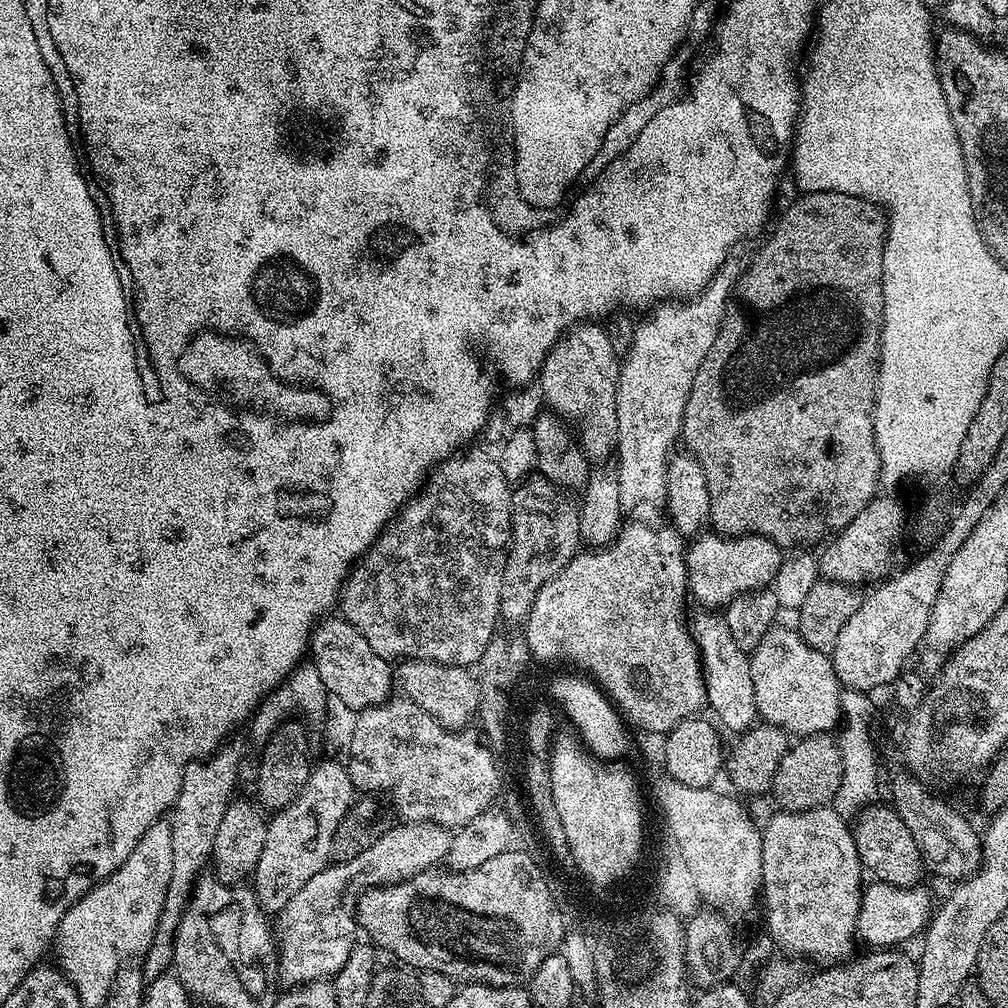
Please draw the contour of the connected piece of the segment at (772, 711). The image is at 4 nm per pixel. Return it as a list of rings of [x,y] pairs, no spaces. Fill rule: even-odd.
[[[780,627],[769,628],[762,642],[758,642],[756,649],[750,653],[750,675],[753,678],[754,702],[759,719],[763,723],[774,725],[775,728],[781,728],[782,731],[796,738],[813,736],[819,732],[831,733],[841,721],[840,693],[842,691],[841,682],[832,669],[832,661],[825,653],[807,645],[795,627]]]

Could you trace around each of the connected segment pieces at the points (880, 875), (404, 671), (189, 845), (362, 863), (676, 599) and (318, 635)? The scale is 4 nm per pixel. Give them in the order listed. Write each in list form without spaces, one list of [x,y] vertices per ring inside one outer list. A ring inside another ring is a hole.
[[[873,803],[864,809],[855,817],[854,827],[852,828],[852,837],[856,843],[858,850],[858,858],[860,859],[860,867],[865,873],[872,875],[873,881],[881,884],[889,884],[890,886],[898,886],[899,888],[915,888],[921,881],[920,875],[925,875],[926,869],[922,858],[918,854],[918,845],[914,843],[914,838],[910,834],[910,830],[906,830],[902,818],[898,818],[898,814],[887,803]]]
[[[405,660],[396,670],[397,683],[407,699],[420,706],[442,726],[452,731],[463,731],[481,709],[480,685],[467,667],[454,667],[429,660]]]
[[[237,738],[227,741],[211,756],[184,767],[184,778],[176,803],[170,809],[172,825],[172,869],[170,886],[166,886],[166,902],[158,918],[156,933],[148,951],[143,953],[142,971],[145,981],[165,975],[172,968],[172,941],[180,925],[188,900],[196,888],[196,881],[205,875],[212,859],[214,837],[218,834],[218,822],[226,814],[228,805],[233,803],[232,791],[240,776],[240,763],[244,760],[244,744]]]
[[[400,822],[400,825],[389,827],[386,834],[382,834],[382,838],[378,838],[378,842],[374,842],[374,846],[370,846],[370,850],[358,854],[358,858],[350,858],[339,862],[329,863],[327,868],[323,868],[318,874],[314,874],[314,878],[310,878],[310,882],[306,882],[306,886],[302,886],[302,890],[298,894],[294,894],[294,898],[290,898],[290,902],[286,902],[286,906],[278,914],[280,920],[280,928],[278,924],[278,976],[281,981],[284,980],[288,986],[299,986],[302,984],[312,984],[315,980],[327,981],[329,978],[335,977],[337,972],[342,970],[342,966],[346,966],[346,958],[350,958],[350,950],[354,950],[354,946],[358,942],[358,925],[356,923],[356,902],[360,899],[367,888],[379,888],[387,884],[399,884],[401,880],[409,880],[411,876],[417,876],[423,872],[435,869],[437,865],[445,859],[448,851],[451,849],[453,833],[449,831],[443,824],[430,824],[427,822]]]
[[[628,522],[621,527],[620,531],[616,533],[616,537],[612,540],[611,544],[602,547],[602,548],[594,548],[591,550],[581,550],[577,552],[576,557],[565,566],[560,573],[558,573],[554,578],[550,578],[550,582],[546,582],[542,586],[542,590],[538,590],[538,598],[534,598],[534,606],[528,612],[528,619],[526,623],[523,625],[522,635],[524,636],[526,642],[528,643],[529,650],[531,652],[531,659],[533,661],[538,662],[541,660],[544,664],[560,664],[565,660],[568,664],[573,664],[571,666],[573,669],[579,670],[581,673],[587,674],[593,681],[596,682],[603,689],[605,695],[608,696],[608,699],[612,701],[615,705],[617,711],[623,717],[625,721],[631,727],[636,727],[636,730],[640,732],[663,732],[667,734],[669,730],[675,726],[678,722],[682,722],[683,720],[688,720],[694,715],[697,715],[701,710],[700,707],[703,709],[705,707],[706,701],[708,699],[708,695],[706,694],[706,686],[704,685],[704,674],[701,668],[701,658],[699,651],[697,649],[696,641],[690,638],[690,628],[689,625],[686,623],[686,616],[684,620],[684,596],[685,600],[686,597],[689,595],[688,590],[688,567],[686,566],[686,562],[684,561],[686,555],[686,540],[685,537],[681,536],[679,533],[675,531],[675,529],[671,526],[665,526],[665,528],[652,528],[656,527],[653,526],[651,523],[648,522]]]
[[[332,614],[319,621],[310,637],[310,662],[322,677],[329,696],[341,699],[353,710],[373,708],[393,699],[394,668],[387,660],[374,654],[370,642],[343,615]]]

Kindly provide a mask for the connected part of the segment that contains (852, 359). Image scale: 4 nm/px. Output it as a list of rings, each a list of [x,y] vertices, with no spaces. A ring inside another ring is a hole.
[[[805,192],[797,195],[797,197],[797,200],[781,214],[780,221],[777,222],[776,229],[772,232],[772,241],[769,244],[762,245],[760,253],[753,258],[752,268],[745,267],[743,269],[734,292],[738,300],[740,296],[741,302],[744,303],[744,325],[741,326],[736,340],[734,337],[728,336],[727,331],[721,330],[714,342],[714,346],[710,350],[710,354],[706,354],[702,366],[698,366],[698,374],[694,378],[694,386],[690,390],[690,398],[686,402],[684,427],[682,429],[682,444],[685,444],[683,447],[701,464],[701,468],[705,472],[706,484],[709,487],[709,521],[711,527],[716,527],[713,529],[719,535],[727,537],[746,536],[749,534],[765,536],[770,538],[781,550],[803,549],[800,548],[803,544],[812,544],[815,540],[822,539],[824,535],[827,537],[829,534],[846,527],[850,522],[854,522],[854,518],[858,518],[860,511],[877,495],[878,489],[876,487],[881,487],[882,484],[880,479],[880,459],[878,458],[878,448],[874,438],[872,407],[876,404],[876,376],[880,372],[880,335],[884,325],[884,271],[882,270],[882,258],[884,257],[884,237],[888,235],[888,221],[885,213],[877,205],[871,204],[869,200],[863,200],[860,196],[838,194],[837,192]]]

